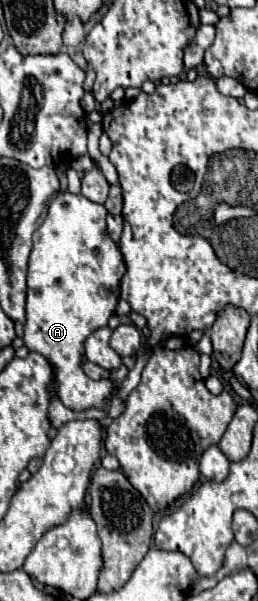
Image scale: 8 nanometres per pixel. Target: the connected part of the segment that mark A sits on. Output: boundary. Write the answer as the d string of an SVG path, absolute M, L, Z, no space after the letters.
M69 191L65 193L57 193L51 203L49 203L49 211L47 211L47 217L43 221L43 225L33 233L33 249L31 249L31 257L29 257L29 271L27 271L27 321L25 321L25 347L29 351L37 351L41 353L43 357L47 357L53 365L55 365L55 375L57 375L57 381L59 381L59 397L63 401L65 407L73 409L73 411L83 411L83 409L89 409L89 407L97 407L97 409L103 409L111 419L119 417L123 411L125 411L125 401L119 397L115 385L111 379L99 379L99 381L93 381L89 379L83 369L81 369L81 361L83 361L83 341L85 337L89 337L89 333L93 333L93 329L99 329L101 325L107 325L109 317L115 313L115 307L117 307L117 301L119 301L119 281L125 273L125 263L123 263L123 257L121 257L121 251L119 247L113 243L113 239L107 235L107 227L105 227L105 217L107 217L107 209L99 203L93 203L89 199L85 199L83 195L73 195Z

